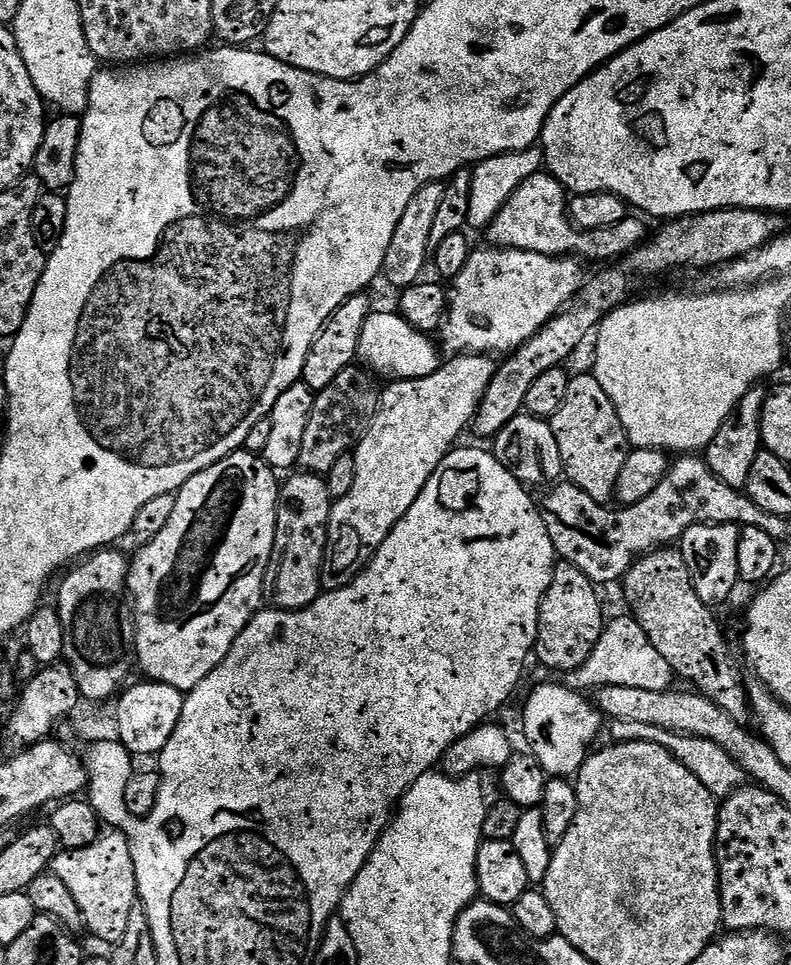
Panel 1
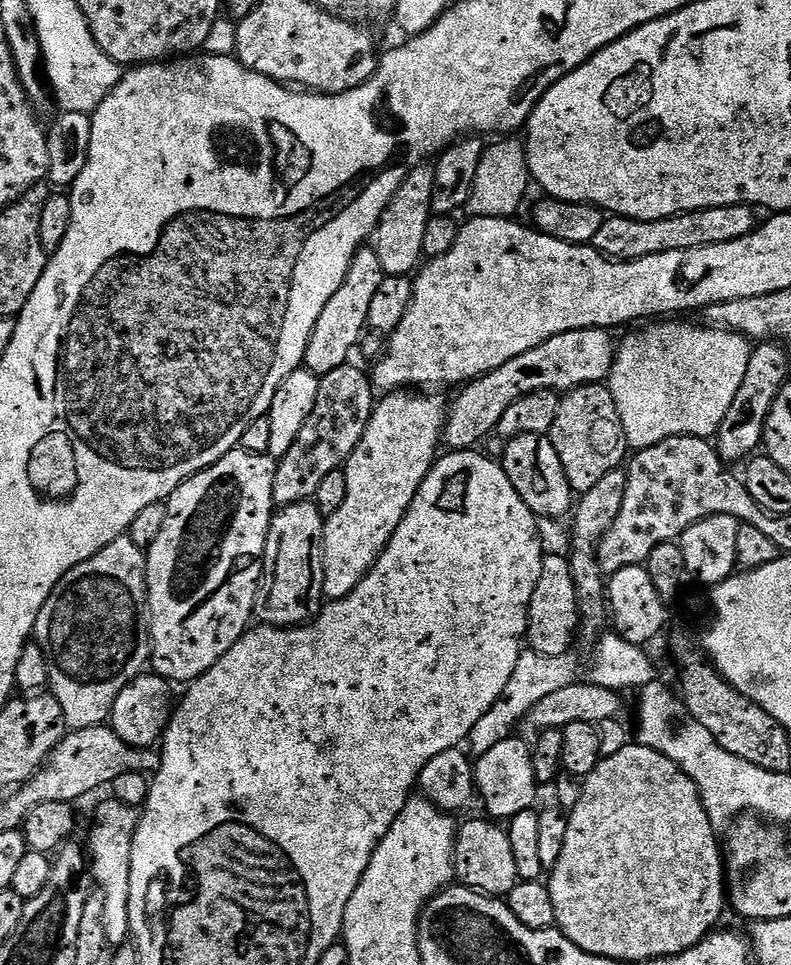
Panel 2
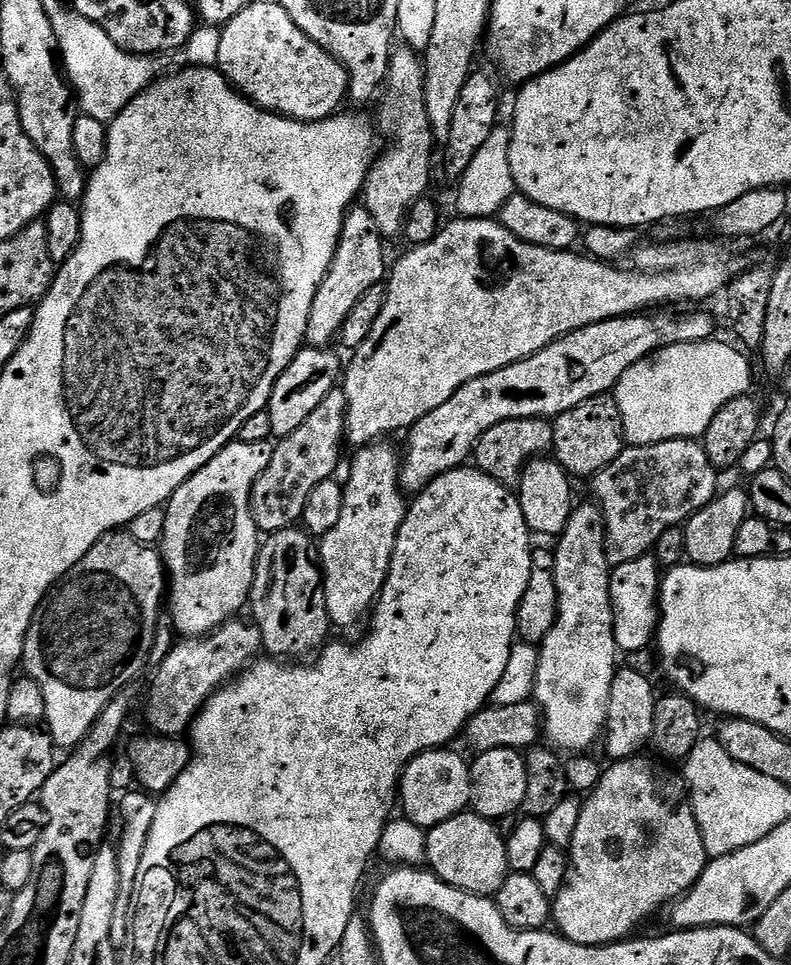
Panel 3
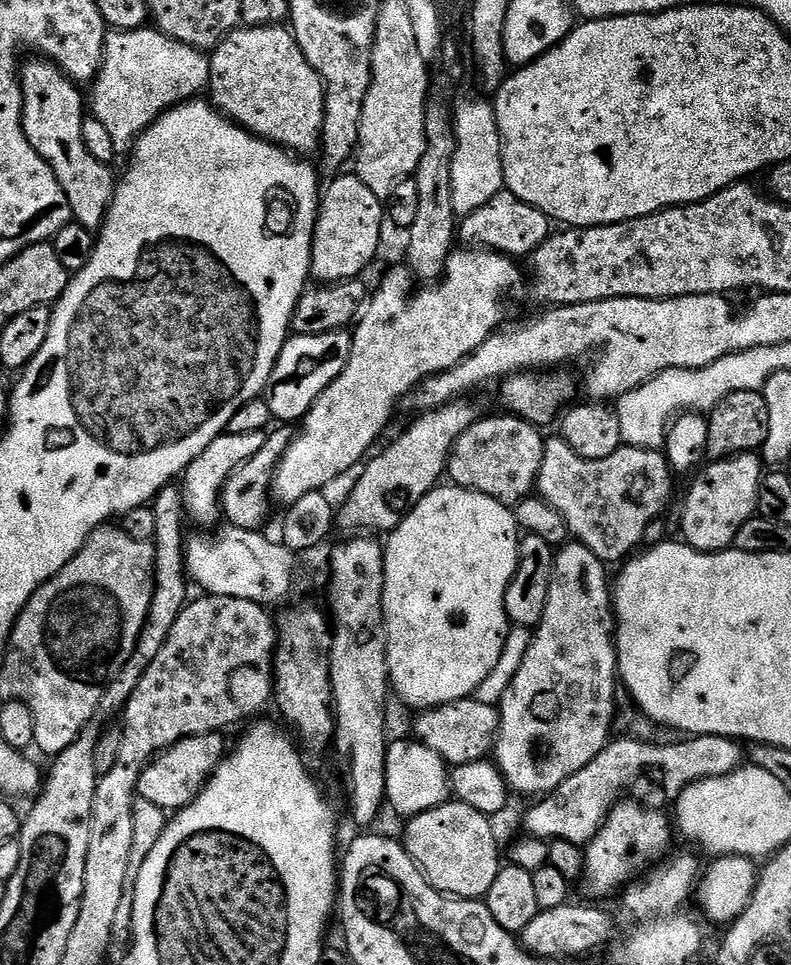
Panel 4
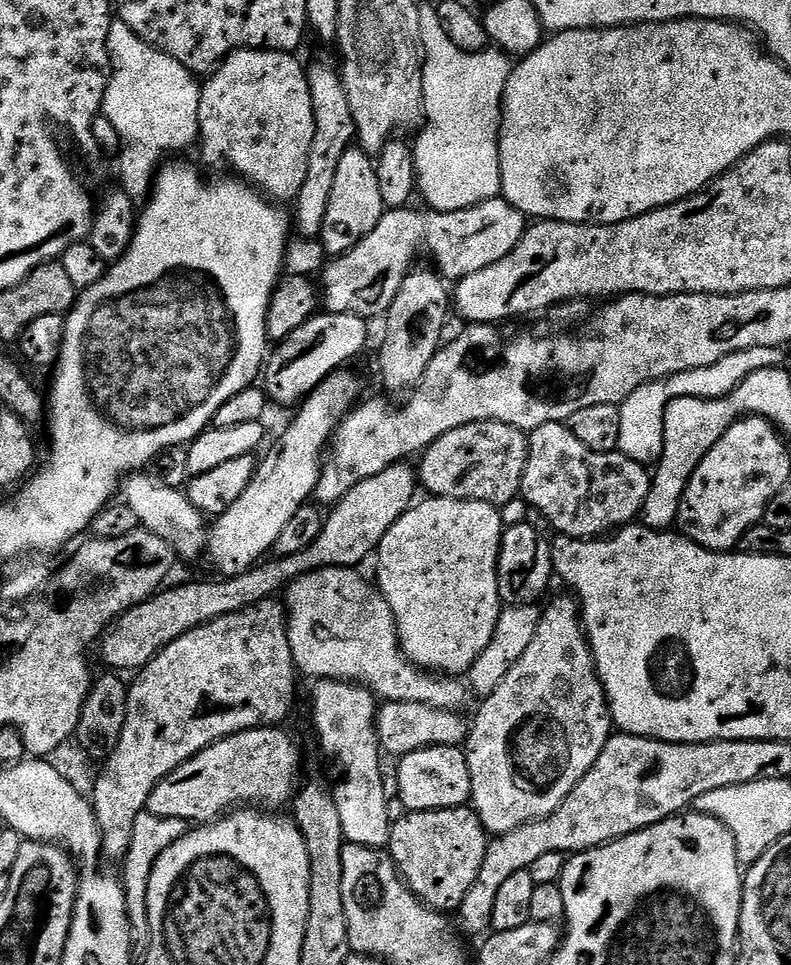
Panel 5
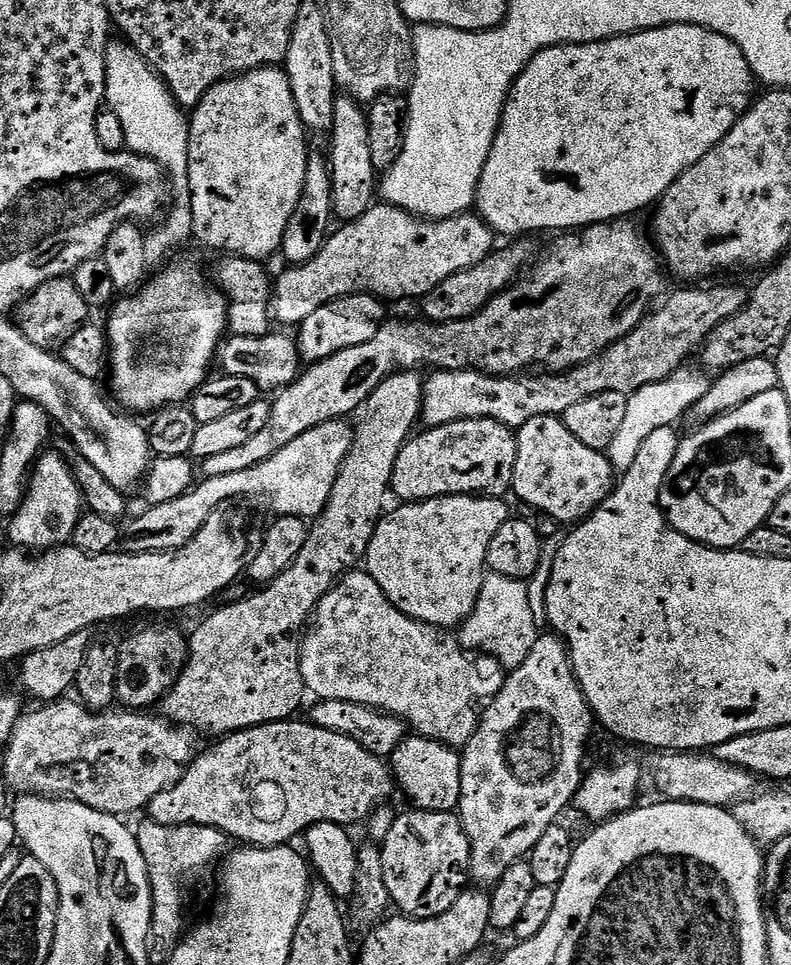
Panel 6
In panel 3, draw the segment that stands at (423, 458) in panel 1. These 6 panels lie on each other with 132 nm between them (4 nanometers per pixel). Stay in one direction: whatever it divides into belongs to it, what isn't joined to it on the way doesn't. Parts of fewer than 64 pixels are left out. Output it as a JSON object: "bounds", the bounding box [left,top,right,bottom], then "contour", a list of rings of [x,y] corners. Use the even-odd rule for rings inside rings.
{"bounds":[318,442,409,628],"contour":[[[373,442],[361,447],[360,452],[352,460],[352,469],[348,472],[348,480],[344,484],[344,501],[342,515],[334,530],[330,530],[318,540],[318,559],[320,571],[324,573],[324,593],[326,594],[326,610],[328,619],[340,628],[352,628],[360,619],[371,613],[375,603],[380,599],[380,592],[390,570],[390,562],[394,554],[394,546],[398,538],[398,530],[402,526],[404,516],[408,513],[409,501],[400,487],[401,457],[388,442]]]}

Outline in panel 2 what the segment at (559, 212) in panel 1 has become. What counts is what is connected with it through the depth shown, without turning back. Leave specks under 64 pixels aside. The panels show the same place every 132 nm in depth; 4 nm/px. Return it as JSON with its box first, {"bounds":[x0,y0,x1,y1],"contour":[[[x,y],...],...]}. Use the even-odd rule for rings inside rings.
{"bounds":[591,204,758,262],"contour":[[[731,204],[682,212],[679,216],[667,216],[657,220],[631,220],[629,216],[612,216],[605,219],[602,230],[598,230],[598,234],[592,239],[591,247],[597,248],[603,256],[627,262],[646,258],[650,254],[666,254],[670,250],[718,246],[722,242],[734,242],[750,235],[758,227],[755,214],[757,215],[747,204]]]}

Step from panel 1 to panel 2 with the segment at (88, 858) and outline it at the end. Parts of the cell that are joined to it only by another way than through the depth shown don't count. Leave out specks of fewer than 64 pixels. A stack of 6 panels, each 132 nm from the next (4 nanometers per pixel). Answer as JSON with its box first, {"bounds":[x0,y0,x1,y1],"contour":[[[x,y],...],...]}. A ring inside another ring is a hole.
{"bounds":[86,798,138,946],"contour":[[[114,798],[96,812],[96,825],[86,839],[86,852],[90,857],[90,876],[96,879],[98,895],[104,899],[104,925],[106,938],[113,946],[120,946],[129,939],[130,926],[130,868],[132,843],[138,834],[137,809],[126,806]]]}

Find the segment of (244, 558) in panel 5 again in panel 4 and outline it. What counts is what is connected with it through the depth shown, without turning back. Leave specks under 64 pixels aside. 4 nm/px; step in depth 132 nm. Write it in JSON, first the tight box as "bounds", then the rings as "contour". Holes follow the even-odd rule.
{"bounds":[272,246,520,506],"contour":[[[460,246],[448,255],[444,275],[439,281],[421,287],[424,289],[417,296],[412,296],[414,277],[411,271],[404,266],[390,269],[381,278],[376,293],[371,293],[355,325],[346,370],[342,370],[342,374],[338,374],[338,378],[334,378],[334,382],[330,382],[330,386],[326,386],[323,394],[316,399],[314,406],[304,416],[304,429],[293,435],[286,454],[280,459],[272,478],[273,501],[281,506],[293,504],[302,498],[302,494],[327,489],[327,484],[346,475],[377,447],[376,439],[387,430],[403,396],[404,399],[411,397],[416,385],[429,380],[431,376],[437,376],[439,372],[450,370],[476,352],[486,338],[494,335],[506,320],[504,295],[520,280],[516,264],[513,257],[502,252],[492,252],[479,246]]]}

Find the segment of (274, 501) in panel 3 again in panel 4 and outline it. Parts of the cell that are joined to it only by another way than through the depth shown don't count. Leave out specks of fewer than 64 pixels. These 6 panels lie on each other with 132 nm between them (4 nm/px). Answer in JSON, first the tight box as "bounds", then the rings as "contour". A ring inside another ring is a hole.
{"bounds":[220,427,294,532],"contour":[[[273,427],[265,435],[262,450],[258,450],[258,454],[254,454],[254,458],[250,458],[241,468],[236,469],[230,479],[225,482],[224,491],[220,493],[220,506],[223,519],[231,527],[251,532],[265,527],[263,524],[267,522],[272,508],[274,509],[274,501],[271,497],[272,478],[275,476],[276,467],[280,465],[280,459],[286,454],[294,435],[293,429],[288,428],[291,427]]]}

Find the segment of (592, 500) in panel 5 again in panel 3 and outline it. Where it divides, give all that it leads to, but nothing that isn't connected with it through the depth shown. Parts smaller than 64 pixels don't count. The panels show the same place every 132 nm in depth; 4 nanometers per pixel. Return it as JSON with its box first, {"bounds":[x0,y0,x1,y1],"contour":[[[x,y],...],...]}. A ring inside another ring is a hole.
{"bounds":[591,440,718,565],"contour":[[[663,440],[657,444],[634,444],[626,446],[601,472],[591,477],[595,503],[604,511],[604,549],[609,565],[632,562],[651,553],[656,543],[671,528],[679,529],[698,510],[716,499],[718,471],[707,457],[703,443],[696,440]]]}

